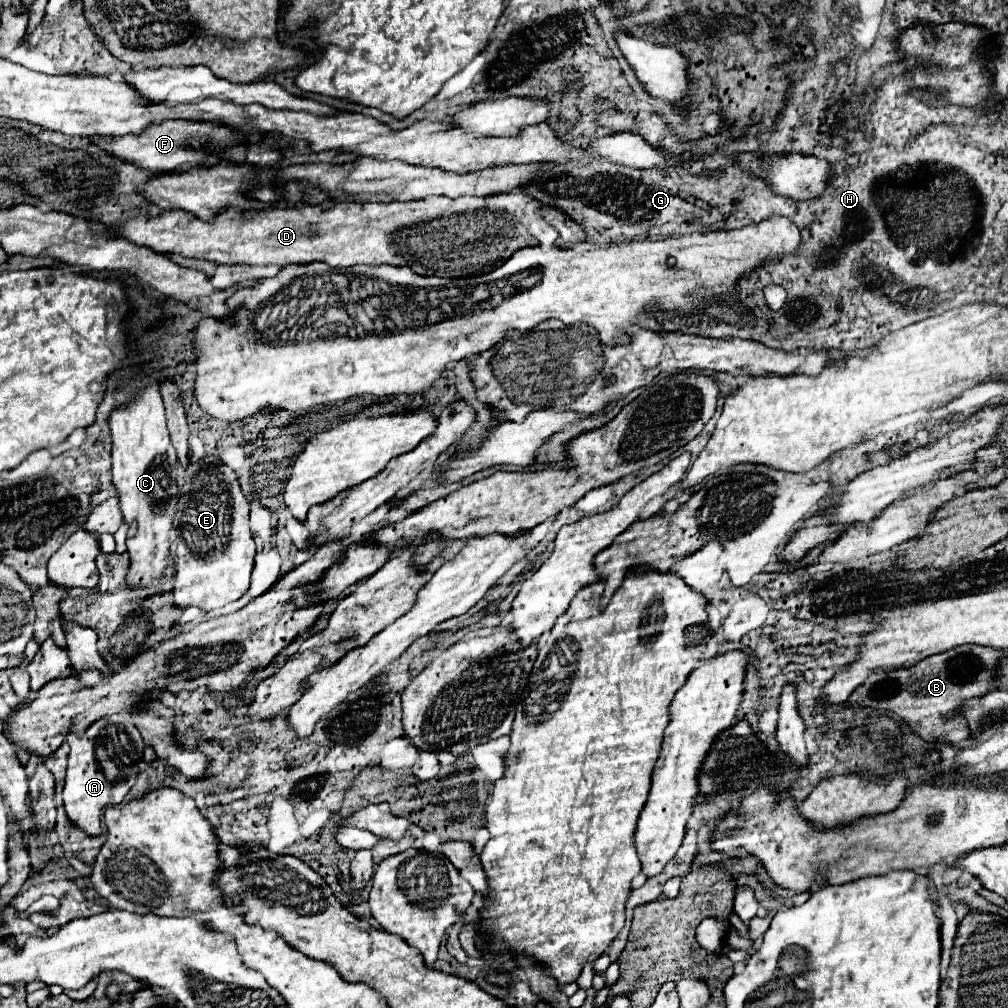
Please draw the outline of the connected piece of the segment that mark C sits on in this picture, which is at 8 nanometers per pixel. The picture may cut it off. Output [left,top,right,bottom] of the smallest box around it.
[109,387,181,587]

